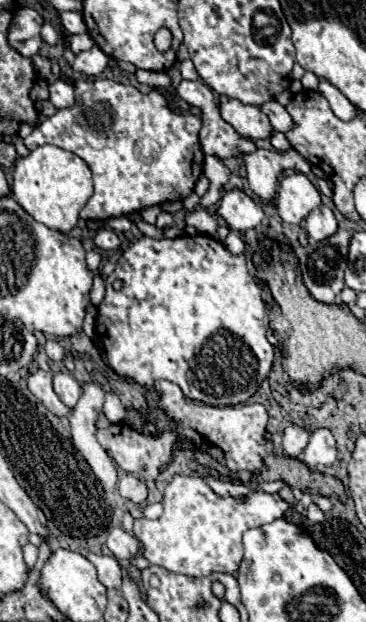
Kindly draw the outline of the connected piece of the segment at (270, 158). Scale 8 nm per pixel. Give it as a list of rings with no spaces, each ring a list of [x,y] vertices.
[[[258,149],[250,155],[240,155],[240,157],[246,163],[248,175],[252,175],[252,191],[266,203],[272,203],[276,199],[278,175],[284,169],[300,171],[308,179],[316,181],[316,175],[310,171],[310,163],[294,149],[288,149],[288,151]]]

